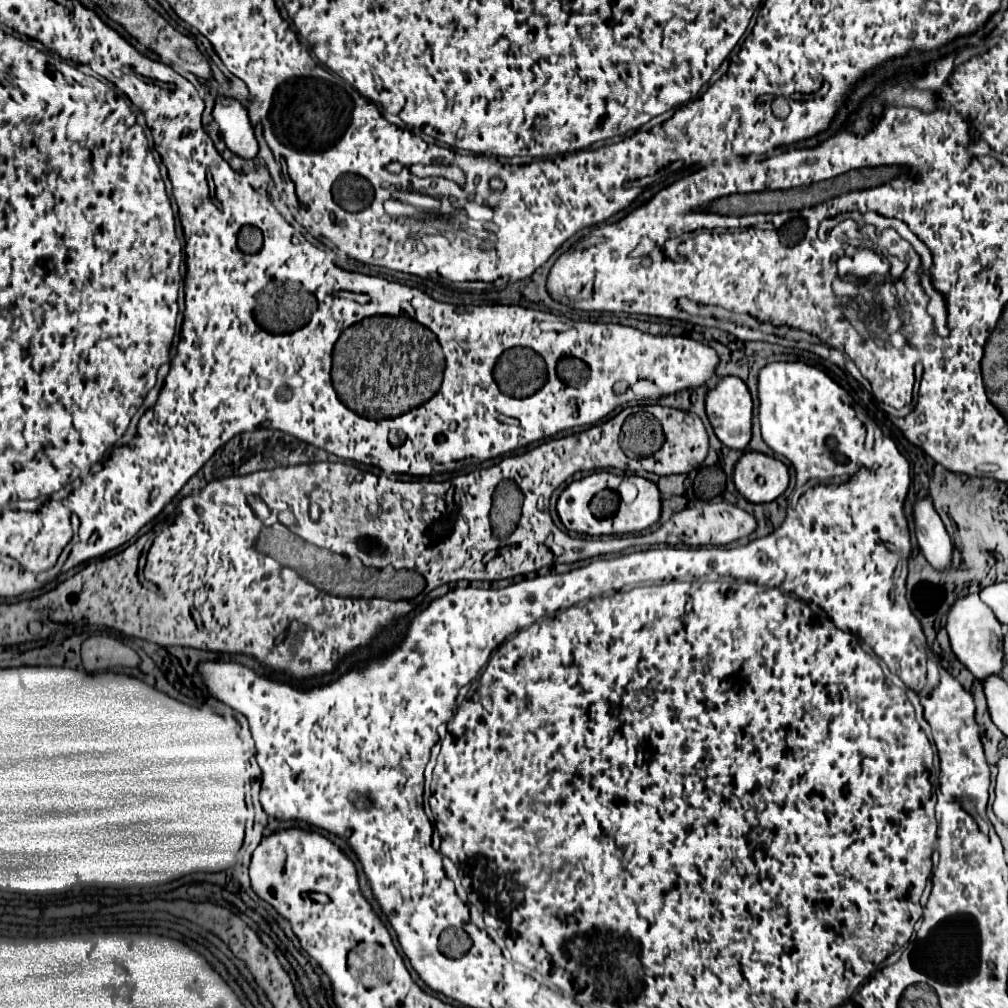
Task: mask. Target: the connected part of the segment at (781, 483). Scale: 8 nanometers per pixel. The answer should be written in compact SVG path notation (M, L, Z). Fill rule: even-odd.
M744 452L734 470L734 486L748 502L766 504L788 488L788 468L772 456ZM758 478L764 478L764 484L758 484Z

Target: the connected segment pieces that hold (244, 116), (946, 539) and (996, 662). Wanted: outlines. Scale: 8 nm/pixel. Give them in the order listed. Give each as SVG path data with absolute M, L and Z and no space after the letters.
M218 96L214 106L214 120L220 124L226 146L240 158L254 158L258 154L258 140L248 118L248 110L234 98Z
M930 498L918 500L914 506L914 522L916 522L916 538L922 554L936 570L948 570L952 566L954 544L934 510Z
M978 594L964 596L964 598L956 600L956 604L948 612L946 630L948 630L950 644L952 644L952 650L954 650L956 658L978 680L986 680L988 676L1000 676L1000 672L1002 672L1002 658L1004 658L1002 640L1004 640L1006 628L996 620L994 612L984 602L980 602Z

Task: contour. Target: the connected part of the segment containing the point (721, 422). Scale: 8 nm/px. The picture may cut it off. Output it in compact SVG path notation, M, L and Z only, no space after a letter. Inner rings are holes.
M718 378L706 396L706 412L718 440L724 446L732 450L744 450L748 446L752 438L752 396L740 378Z

